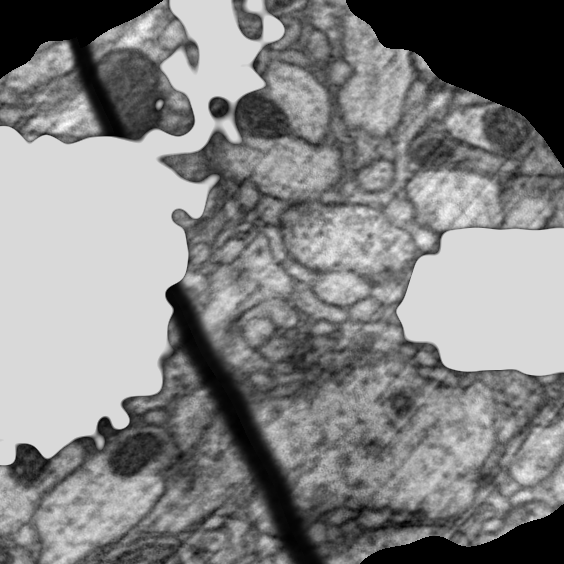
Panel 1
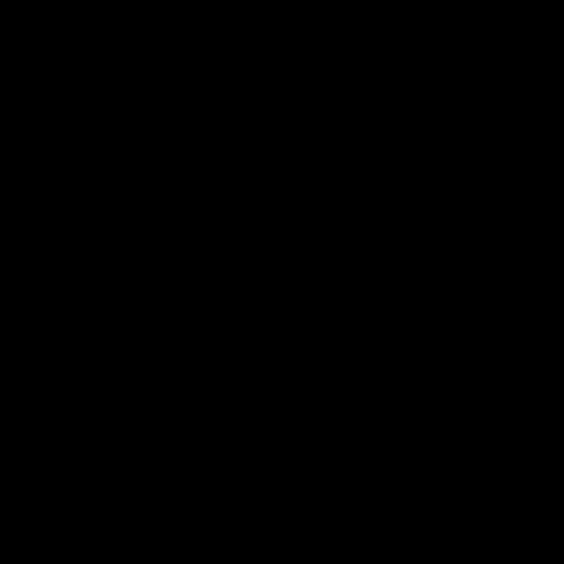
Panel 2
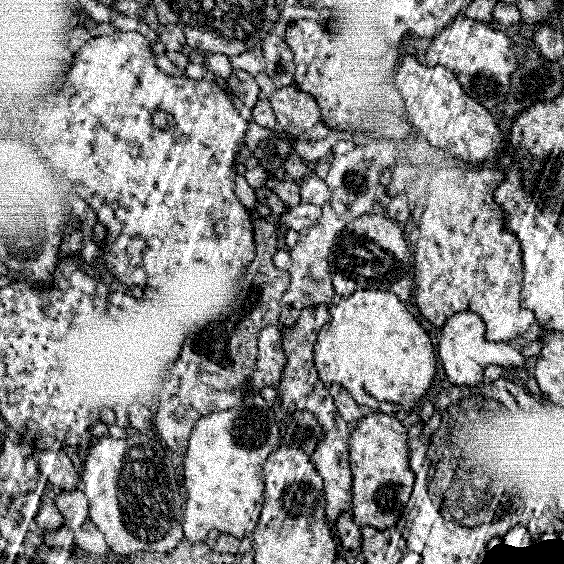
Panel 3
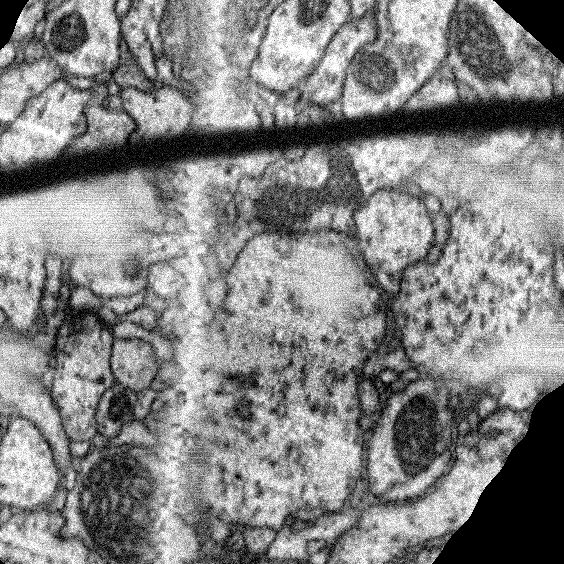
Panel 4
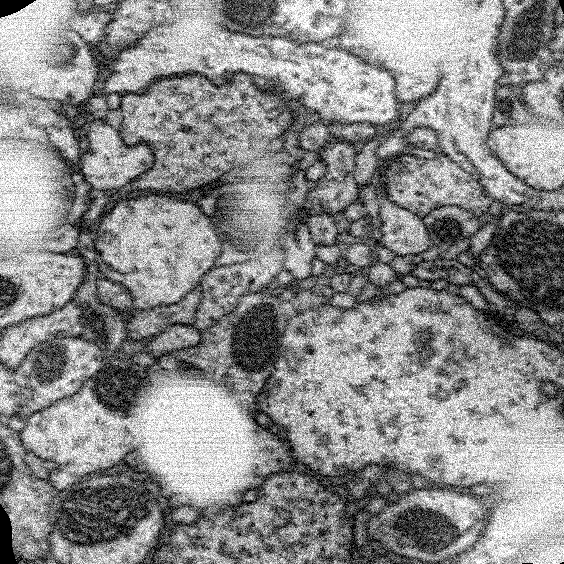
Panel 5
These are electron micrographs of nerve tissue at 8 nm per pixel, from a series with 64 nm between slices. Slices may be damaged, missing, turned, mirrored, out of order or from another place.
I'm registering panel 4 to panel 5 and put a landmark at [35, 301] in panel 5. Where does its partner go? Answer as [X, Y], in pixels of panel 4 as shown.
[313, 37]

